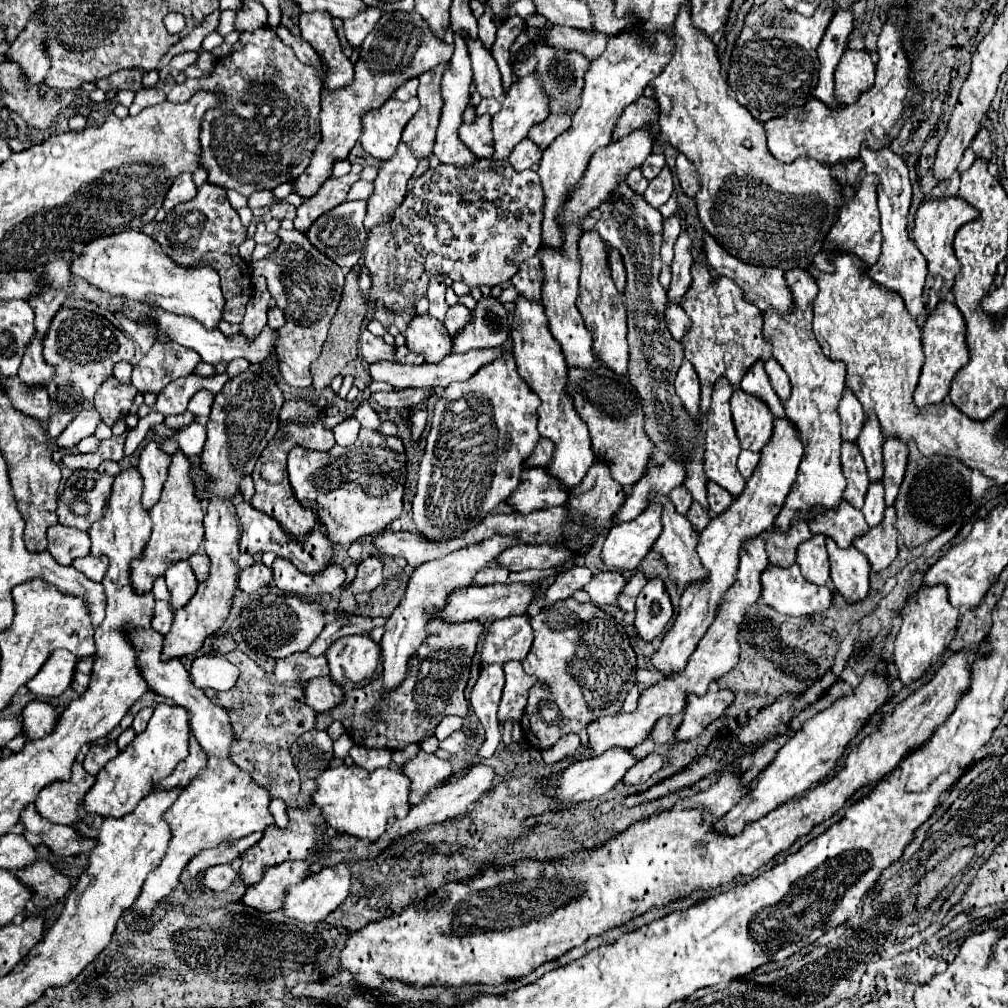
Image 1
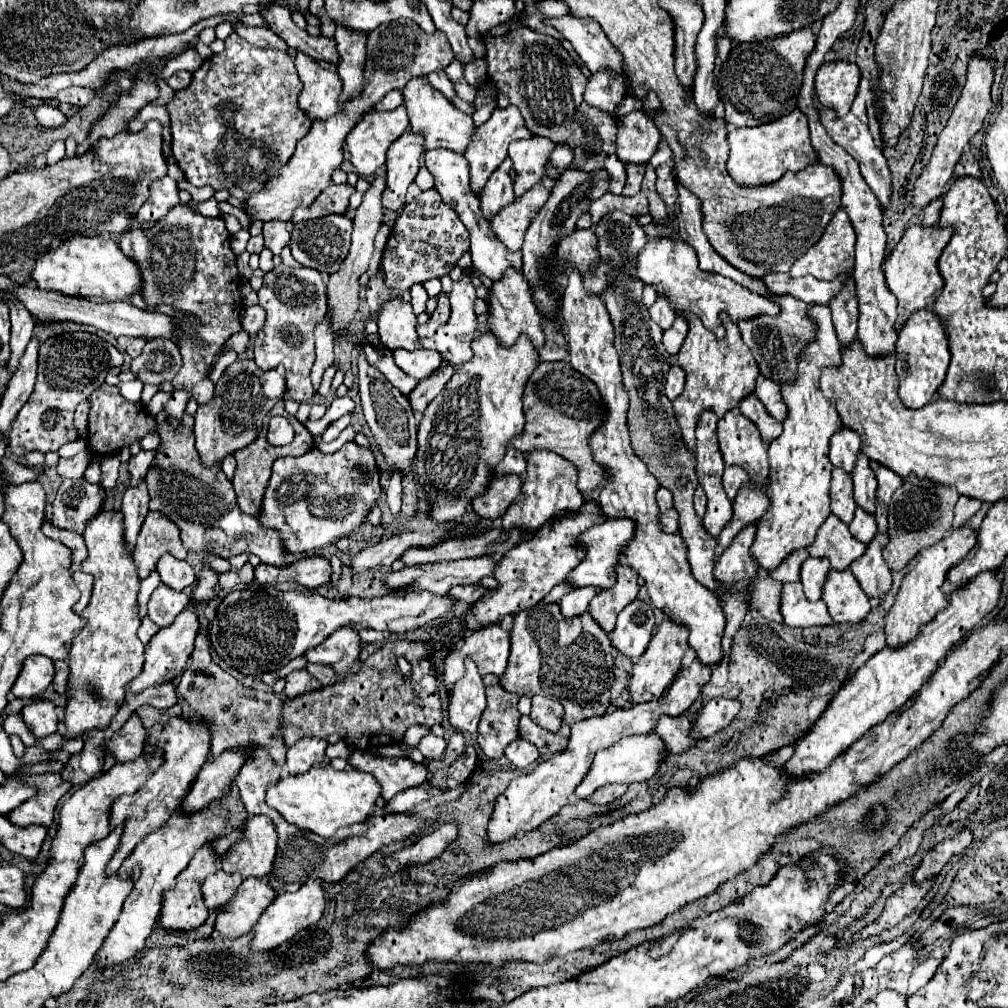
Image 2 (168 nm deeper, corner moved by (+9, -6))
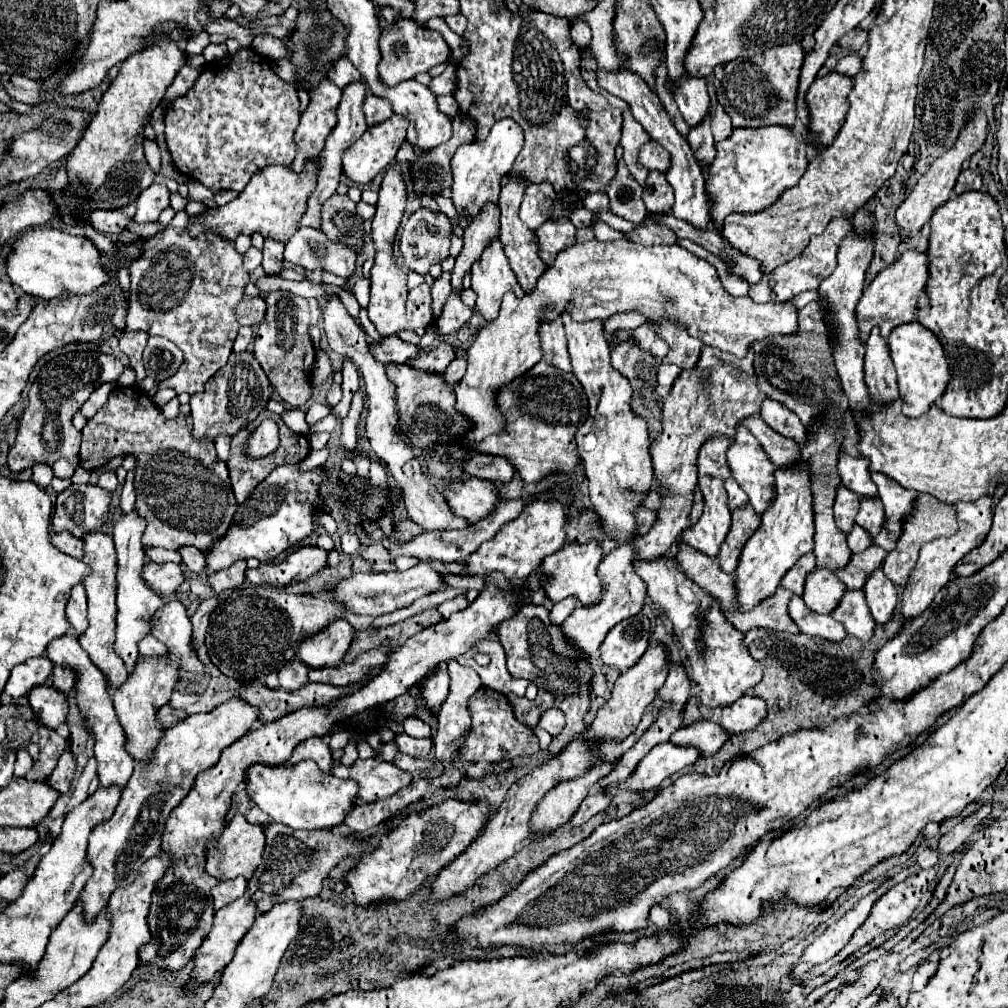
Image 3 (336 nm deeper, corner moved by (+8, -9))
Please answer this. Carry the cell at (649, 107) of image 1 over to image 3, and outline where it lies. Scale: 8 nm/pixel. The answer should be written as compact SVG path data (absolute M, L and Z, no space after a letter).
M650 140L640 148L638 162L648 170L666 172L668 166L670 166L670 156L668 156L668 150L662 144L656 144L654 140Z

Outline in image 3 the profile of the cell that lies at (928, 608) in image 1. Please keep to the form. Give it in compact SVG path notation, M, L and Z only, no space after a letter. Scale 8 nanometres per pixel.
M990 496L980 498L976 502L956 502L954 506L956 506L956 514L958 514L958 532L950 538L936 538L932 542L926 542L920 548L918 564L910 572L910 578L904 586L902 600L900 600L900 616L904 618L904 622L910 622L916 616L920 616L922 612L926 612L928 606L932 604L936 592L940 592L940 588L944 588L950 582L954 566L970 550L978 548L986 540L986 534L988 534L990 524L992 524L992 500L990 500Z

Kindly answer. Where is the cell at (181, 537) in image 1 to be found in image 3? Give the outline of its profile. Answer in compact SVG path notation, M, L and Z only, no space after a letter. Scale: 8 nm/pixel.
M146 548L146 556L152 560L152 562L176 562L176 564L182 564L182 558L176 550L168 552L166 548Z

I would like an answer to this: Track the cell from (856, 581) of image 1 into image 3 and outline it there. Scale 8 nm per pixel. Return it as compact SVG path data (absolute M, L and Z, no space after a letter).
M846 590L840 604L830 612L830 616L842 622L850 636L856 636L864 642L870 640L876 626L862 590Z

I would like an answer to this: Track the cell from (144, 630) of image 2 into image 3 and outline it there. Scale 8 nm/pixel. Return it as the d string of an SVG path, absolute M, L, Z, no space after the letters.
M152 634L144 636L144 640L140 640L138 648L140 648L140 654L142 656L160 656L160 654L166 652L164 644L160 640L156 640Z

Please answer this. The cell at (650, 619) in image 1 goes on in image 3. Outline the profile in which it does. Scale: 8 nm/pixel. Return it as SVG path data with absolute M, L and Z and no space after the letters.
M646 614L630 616L628 620L622 620L612 628L600 646L602 660L608 666L616 666L620 670L628 670L634 666L640 656L648 648L650 638L650 620Z

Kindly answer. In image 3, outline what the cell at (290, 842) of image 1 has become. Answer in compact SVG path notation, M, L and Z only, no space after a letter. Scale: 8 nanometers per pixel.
M234 816L230 824L226 824L218 844L208 844L208 856L206 856L206 872L218 880L232 880L236 876L244 876L246 880L252 878L252 872L262 864L264 860L264 846L266 836L264 830L256 824L250 824L244 820L244 816Z

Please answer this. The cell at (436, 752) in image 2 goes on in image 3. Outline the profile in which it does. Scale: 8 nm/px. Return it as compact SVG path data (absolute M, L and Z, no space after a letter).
M402 732L400 736L396 736L396 740L398 740L398 746L400 746L400 752L408 754L412 758L424 758L432 750L430 738L412 738L412 736Z

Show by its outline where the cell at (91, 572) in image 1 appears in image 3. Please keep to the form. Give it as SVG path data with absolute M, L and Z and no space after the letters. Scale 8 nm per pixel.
M76 584L72 588L72 596L66 604L66 616L72 624L72 628L76 630L76 634L82 634L88 628L88 620L86 620L86 590L82 584Z

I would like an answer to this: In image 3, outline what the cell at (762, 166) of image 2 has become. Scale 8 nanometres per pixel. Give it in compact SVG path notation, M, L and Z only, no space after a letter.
M734 128L730 138L716 144L716 158L706 176L706 194L712 200L710 216L716 230L732 212L760 212L774 204L786 188L800 182L806 166L806 138L800 128Z

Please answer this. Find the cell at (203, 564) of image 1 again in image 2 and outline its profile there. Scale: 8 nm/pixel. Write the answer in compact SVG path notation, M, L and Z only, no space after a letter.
M163 555L157 563L155 569L161 577L161 583L175 589L175 591L183 591L185 587L195 583L195 573L193 567L187 561L179 561L171 555Z

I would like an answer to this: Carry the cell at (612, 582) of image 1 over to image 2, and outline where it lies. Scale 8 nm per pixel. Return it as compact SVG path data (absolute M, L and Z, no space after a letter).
M573 589L571 593L567 593L561 601L559 601L559 607L561 607L561 613L565 617L575 617L575 615L583 615L587 611L587 605L589 601L597 595L597 589Z

